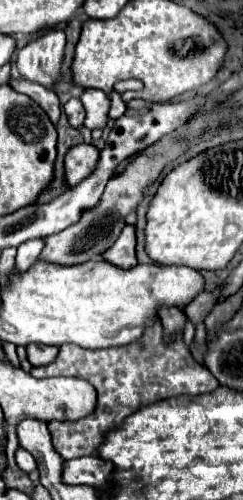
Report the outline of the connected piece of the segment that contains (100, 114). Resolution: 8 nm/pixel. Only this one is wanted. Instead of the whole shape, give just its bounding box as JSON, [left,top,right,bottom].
[80,90,110,130]

